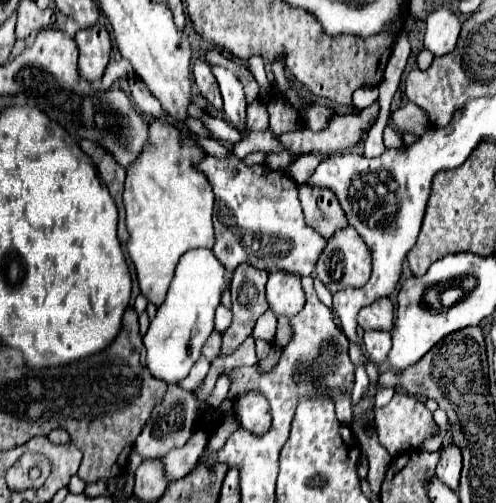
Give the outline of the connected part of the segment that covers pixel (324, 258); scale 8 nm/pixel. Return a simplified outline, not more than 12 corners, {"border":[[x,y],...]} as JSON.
{"border":[[346,226],[328,238],[314,276],[334,294],[366,284],[370,252]]}

